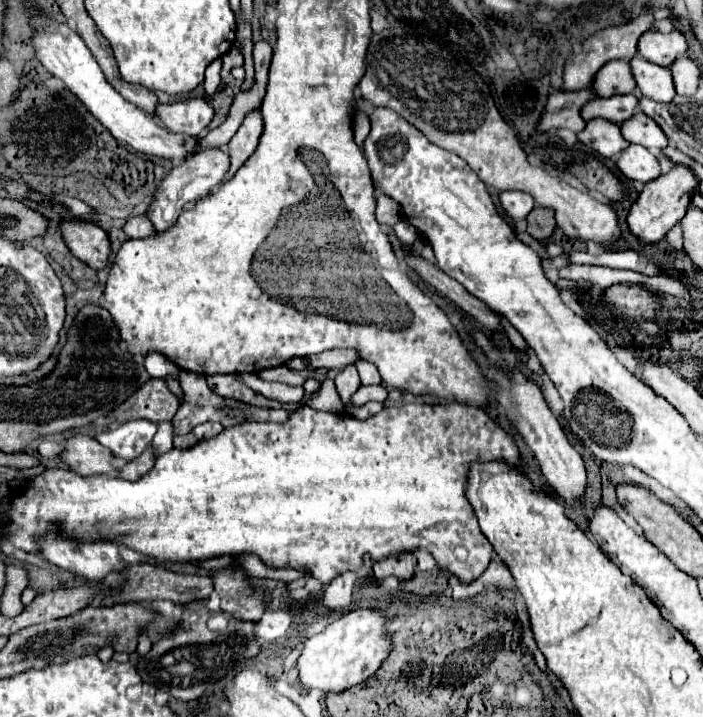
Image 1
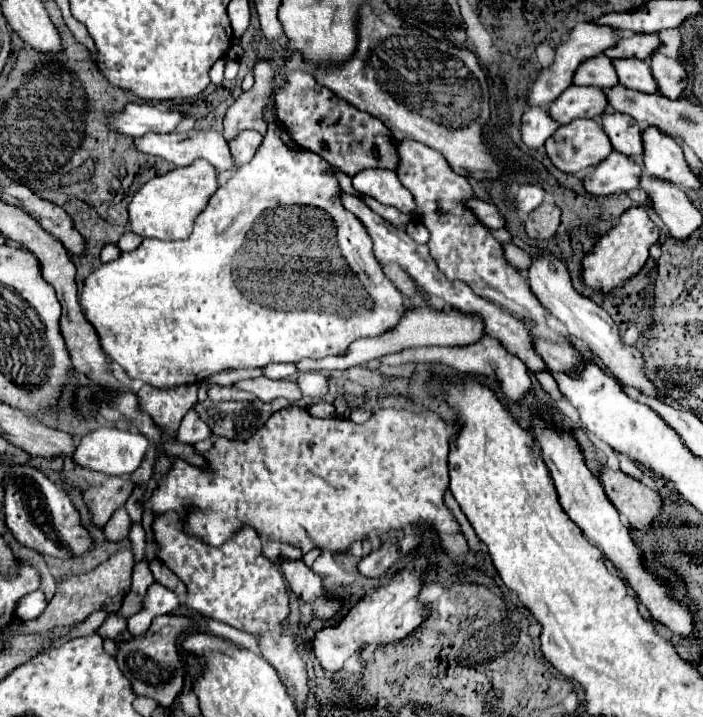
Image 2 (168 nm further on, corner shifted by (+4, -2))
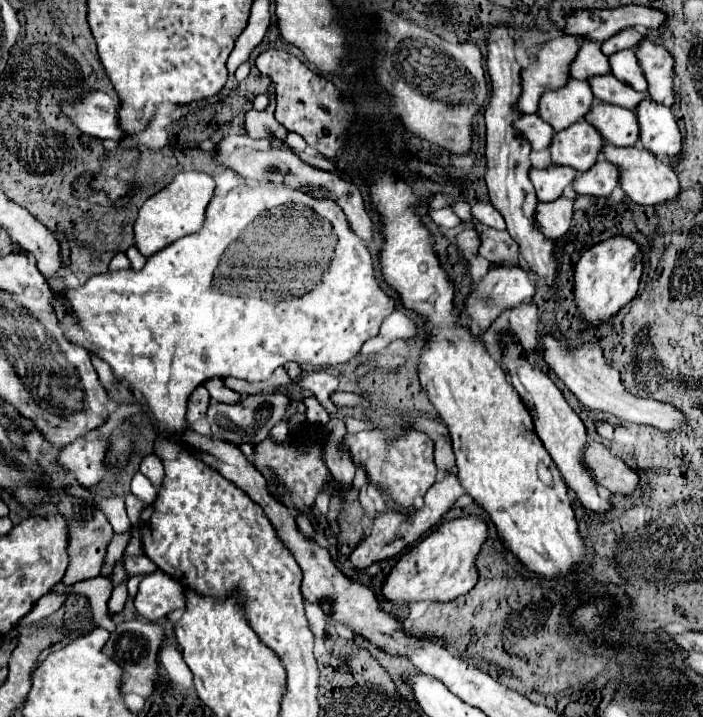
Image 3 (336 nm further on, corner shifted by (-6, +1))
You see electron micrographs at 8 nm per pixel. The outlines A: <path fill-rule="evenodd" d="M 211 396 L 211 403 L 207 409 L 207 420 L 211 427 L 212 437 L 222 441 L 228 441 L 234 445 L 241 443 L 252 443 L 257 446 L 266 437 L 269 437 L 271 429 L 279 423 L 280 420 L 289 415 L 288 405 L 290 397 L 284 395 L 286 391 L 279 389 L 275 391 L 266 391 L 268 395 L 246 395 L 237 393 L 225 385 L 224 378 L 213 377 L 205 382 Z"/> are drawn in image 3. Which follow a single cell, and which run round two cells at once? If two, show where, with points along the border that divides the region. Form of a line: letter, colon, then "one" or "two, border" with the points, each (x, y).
A: two, border (244, 395), (239, 401), (234, 403), (221, 402), (215, 399), (211, 400)

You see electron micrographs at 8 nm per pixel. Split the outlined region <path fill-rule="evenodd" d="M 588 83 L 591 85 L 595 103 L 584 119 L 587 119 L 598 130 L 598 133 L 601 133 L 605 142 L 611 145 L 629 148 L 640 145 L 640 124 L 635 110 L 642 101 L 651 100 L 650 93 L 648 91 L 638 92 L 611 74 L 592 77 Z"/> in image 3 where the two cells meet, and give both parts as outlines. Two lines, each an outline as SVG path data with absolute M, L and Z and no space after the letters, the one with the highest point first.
M611 74L592 77L588 83L591 85L595 100L604 101L605 104L636 110L642 101L651 100L648 91L638 92Z
M595 100L584 119L611 145L629 148L640 145L640 124L635 110Z

